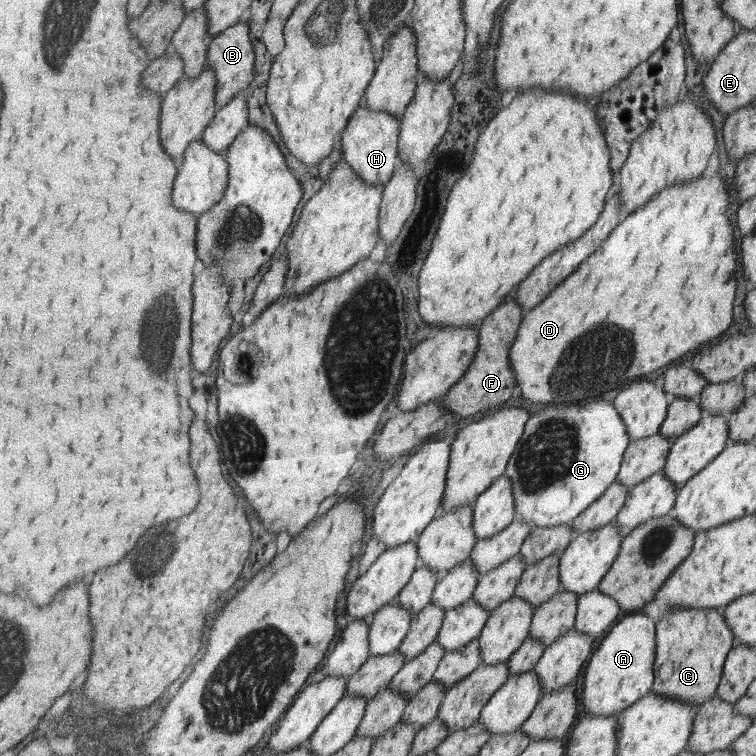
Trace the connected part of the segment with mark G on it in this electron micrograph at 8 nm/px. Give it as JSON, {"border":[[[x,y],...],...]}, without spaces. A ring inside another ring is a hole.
{"border":[[[607,400],[573,404],[573,408],[571,404],[551,406],[539,412],[537,416],[531,416],[526,426],[526,433],[519,441],[518,448],[506,470],[506,475],[513,483],[516,514],[520,514],[520,517],[533,528],[563,526],[571,523],[599,500],[617,480],[631,441],[619,411]]]}

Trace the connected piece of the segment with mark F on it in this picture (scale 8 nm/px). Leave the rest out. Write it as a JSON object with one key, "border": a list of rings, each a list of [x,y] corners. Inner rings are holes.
{"border":[[[507,302],[495,314],[490,314],[487,322],[479,326],[479,348],[470,369],[462,380],[455,384],[444,399],[445,409],[458,418],[470,418],[475,414],[493,412],[497,406],[508,403],[517,397],[516,376],[510,361],[510,350],[518,337],[519,327],[524,319],[524,312],[518,302]]]}

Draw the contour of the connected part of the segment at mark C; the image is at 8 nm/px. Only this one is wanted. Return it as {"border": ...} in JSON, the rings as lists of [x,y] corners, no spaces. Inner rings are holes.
{"border":[[[673,609],[667,613],[667,618],[657,622],[656,638],[658,652],[654,664],[653,692],[681,702],[699,705],[716,694],[719,678],[722,677],[722,666],[733,646],[733,635],[731,635],[731,630],[727,627],[721,611],[717,609]]]}

